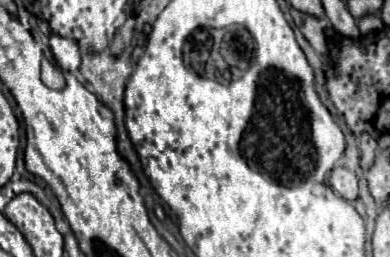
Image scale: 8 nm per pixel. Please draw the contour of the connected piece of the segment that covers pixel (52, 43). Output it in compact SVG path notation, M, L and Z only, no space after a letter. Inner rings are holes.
M49 34L49 48L57 62L57 66L65 72L75 72L81 64L81 52L77 42L69 38L61 38L57 34Z

